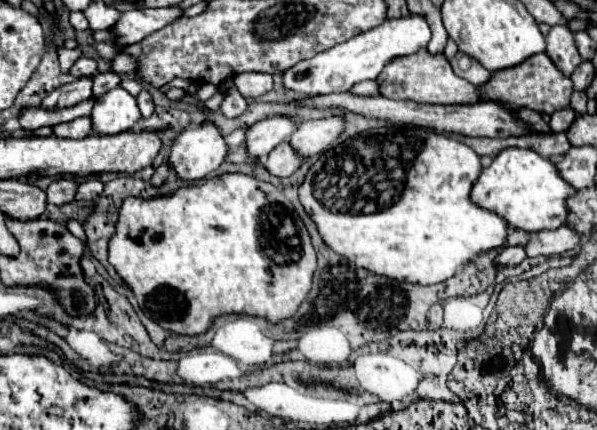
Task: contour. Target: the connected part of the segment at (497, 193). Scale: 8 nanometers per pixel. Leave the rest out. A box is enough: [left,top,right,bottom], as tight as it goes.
[471,148,575,232]

